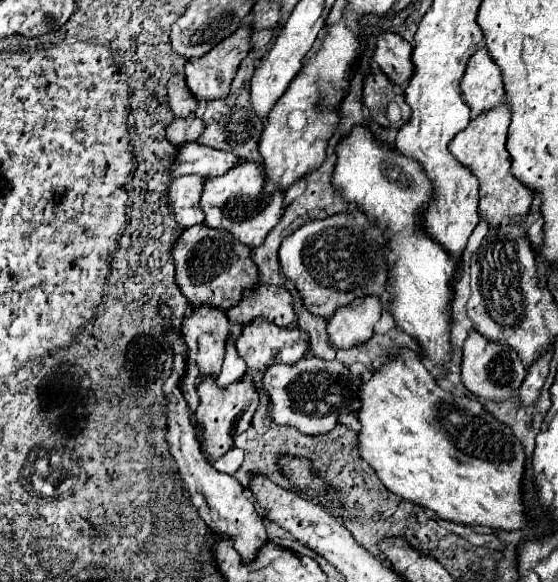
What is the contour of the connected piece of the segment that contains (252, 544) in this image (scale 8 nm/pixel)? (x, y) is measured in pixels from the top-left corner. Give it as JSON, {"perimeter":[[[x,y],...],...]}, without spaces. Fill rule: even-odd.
{"perimeter":[[[167,329],[167,341],[173,345],[175,349],[175,361],[173,361],[173,373],[171,377],[165,381],[165,395],[169,399],[167,405],[167,419],[169,419],[169,429],[167,429],[167,441],[169,441],[169,449],[171,455],[179,467],[181,479],[185,481],[185,485],[189,487],[191,493],[191,503],[197,507],[201,519],[207,523],[207,527],[223,537],[223,539],[233,539],[233,547],[237,549],[241,563],[249,565],[255,561],[257,551],[269,541],[265,525],[263,525],[263,517],[257,513],[253,501],[251,501],[251,493],[247,493],[237,479],[233,479],[231,475],[219,473],[217,469],[213,469],[205,455],[201,453],[201,445],[195,439],[195,429],[189,423],[189,413],[187,413],[187,403],[181,395],[179,383],[185,375],[185,363],[187,363],[187,349],[183,345],[183,339],[173,331]]]}

